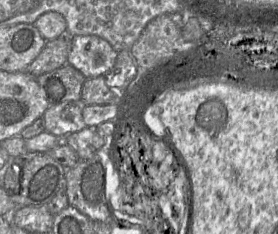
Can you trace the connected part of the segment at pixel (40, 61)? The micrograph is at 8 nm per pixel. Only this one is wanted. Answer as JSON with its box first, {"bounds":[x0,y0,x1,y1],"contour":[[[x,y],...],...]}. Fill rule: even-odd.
{"bounds":[23,35,71,77],"contour":[[[68,35],[48,40],[39,55],[29,64],[26,71],[23,72],[36,77],[58,69],[67,64],[70,49],[71,43]]]}

